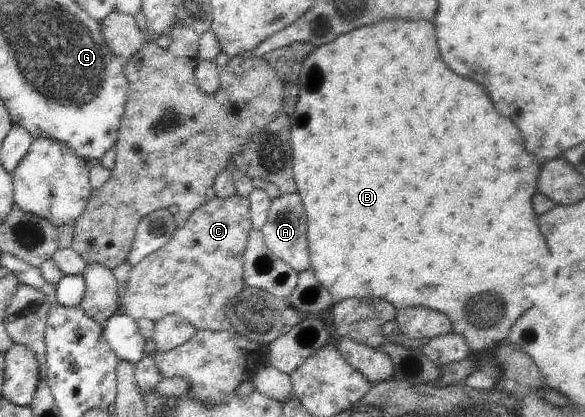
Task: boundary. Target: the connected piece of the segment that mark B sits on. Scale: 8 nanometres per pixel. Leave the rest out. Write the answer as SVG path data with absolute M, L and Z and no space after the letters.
M393 18L393 20L381 20L377 24L371 24L371 26L363 26L359 30L352 30L347 32L347 34L342 34L339 38L335 38L333 42L329 44L324 44L318 46L309 56L307 60L303 63L301 67L301 72L299 73L299 86L300 93L298 100L296 101L297 106L295 106L295 112L291 116L291 136L290 142L293 146L293 158L295 158L295 168L293 168L294 183L297 182L297 190L299 194L303 196L302 203L306 214L306 237L308 240L308 251L311 263L311 268L313 269L315 278L319 281L321 286L324 286L333 296L335 302L340 302L345 299L357 297L357 298L377 298L386 300L390 302L396 309L403 307L423 307L429 310L434 310L445 314L447 318L451 321L452 332L459 334L467 341L469 345L470 355L475 356L475 370L471 372L470 376L467 376L465 384L470 386L475 390L491 390L493 388L499 387L499 382L501 380L501 368L493 356L493 350L499 346L499 342L503 342L511 330L511 326L517 322L517 318L521 314L525 314L533 304L535 300L539 298L541 294L541 286L545 284L545 276L547 274L555 274L555 266L551 262L551 252L547 250L547 244L545 244L545 238L541 236L541 230L537 228L537 216L533 204L533 195L538 191L537 179L539 178L541 161L534 160L529 162L529 166L520 166L519 157L521 152L523 152L523 134L519 132L519 128L513 124L513 120L505 118L505 116L499 116L491 98L487 96L485 88L469 78L463 78L463 76L457 76L453 74L445 62L441 60L439 56L439 50L437 50L437 42L435 42L435 30L433 30L433 24L431 22L409 22L409 20L403 20L403 18Z

